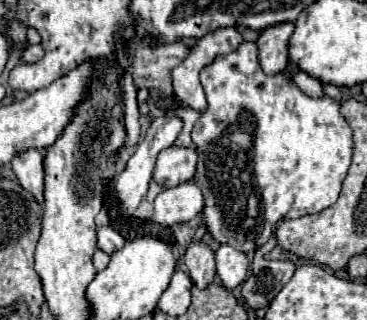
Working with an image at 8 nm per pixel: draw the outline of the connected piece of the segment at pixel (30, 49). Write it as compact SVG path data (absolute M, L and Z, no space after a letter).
M26 46L24 50L22 50L22 62L36 62L36 60L40 60L40 56L44 56L44 50L40 48L40 46Z

